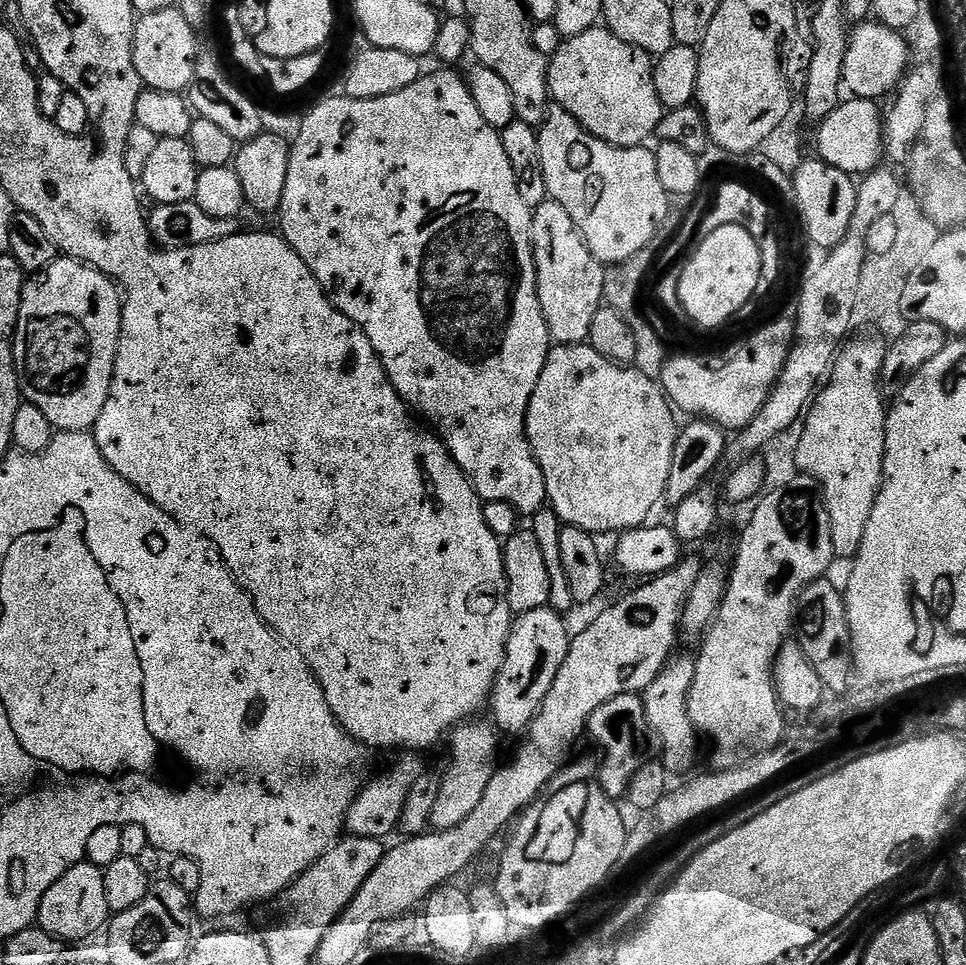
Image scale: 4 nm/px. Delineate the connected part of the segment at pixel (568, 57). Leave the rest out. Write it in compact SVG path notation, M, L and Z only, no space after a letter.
M606 26L586 30L586 34L569 36L560 49L550 57L548 65L548 91L551 99L564 108L591 136L619 148L639 148L656 135L658 122L664 117L665 106L654 90L653 57L647 56L638 46L622 42Z

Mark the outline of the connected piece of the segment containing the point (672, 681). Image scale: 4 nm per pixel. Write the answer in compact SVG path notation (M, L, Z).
M677 655L664 665L660 677L642 693L646 721L659 741L659 751L664 754L662 763L665 773L680 776L696 764L696 740L698 733L688 713L688 695L696 673L696 659L693 655Z

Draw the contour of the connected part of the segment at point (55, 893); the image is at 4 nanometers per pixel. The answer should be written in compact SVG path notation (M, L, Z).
M81 862L68 868L66 874L62 874L62 878L58 878L58 882L54 882L50 890L46 890L40 903L38 924L57 940L71 942L71 940L84 940L87 936L94 935L100 927L101 931L109 920L104 873L93 864Z

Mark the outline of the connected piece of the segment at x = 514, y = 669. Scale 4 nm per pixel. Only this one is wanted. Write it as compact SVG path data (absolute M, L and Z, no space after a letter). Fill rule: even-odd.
M549 607L521 612L515 617L504 651L503 666L496 676L490 697L493 721L501 731L523 733L544 704L571 644L572 636L564 620L561 613Z

